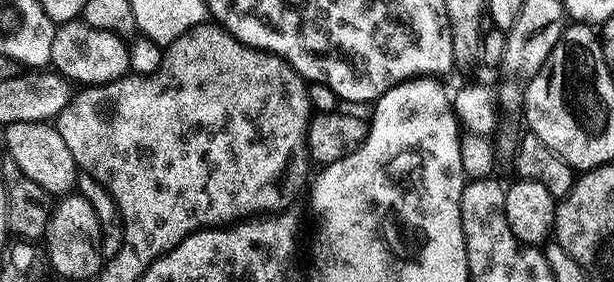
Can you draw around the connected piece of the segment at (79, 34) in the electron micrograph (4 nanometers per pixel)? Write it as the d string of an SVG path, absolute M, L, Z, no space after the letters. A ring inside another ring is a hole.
M83 20L61 22L57 25L50 56L51 69L69 82L84 86L101 86L113 82L125 77L130 70L128 42L114 36L114 32L102 32L102 28L90 28L90 24L86 24Z

